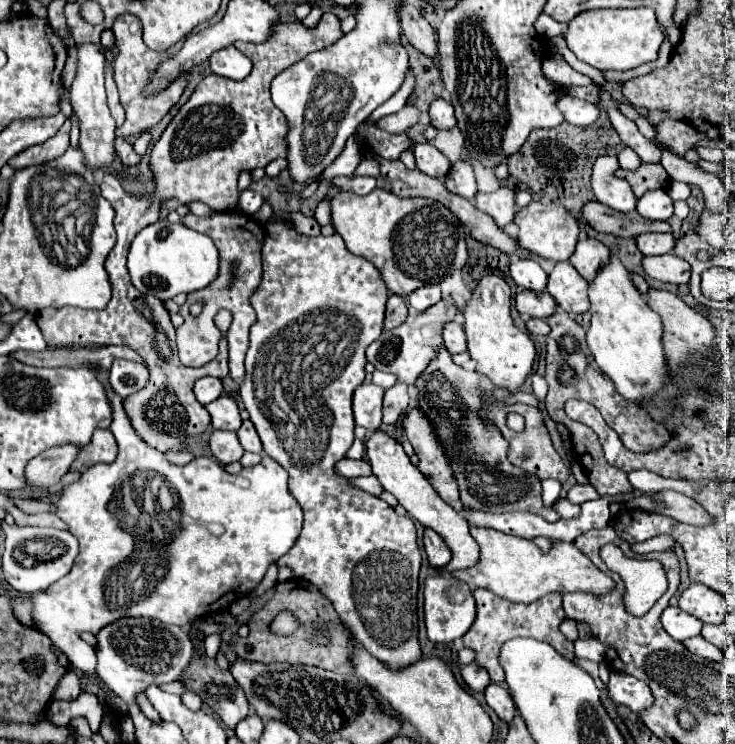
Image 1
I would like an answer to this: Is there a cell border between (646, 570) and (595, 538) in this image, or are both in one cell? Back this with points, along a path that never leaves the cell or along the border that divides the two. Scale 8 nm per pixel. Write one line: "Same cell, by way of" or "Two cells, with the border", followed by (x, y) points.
Two cells, with the border (613, 574), (613, 571), (608, 569), (604, 560), (600, 557), (601, 548), (604, 545), (617, 545), (626, 557), (636, 557)

